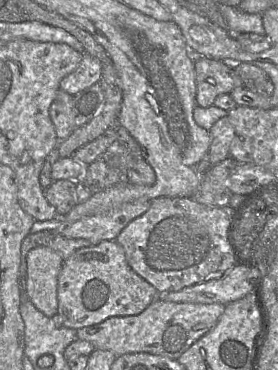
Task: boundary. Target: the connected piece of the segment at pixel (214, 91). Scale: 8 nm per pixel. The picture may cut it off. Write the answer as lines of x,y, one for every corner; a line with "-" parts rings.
195,56
196,105
207,108
219,95
243,87
231,63

